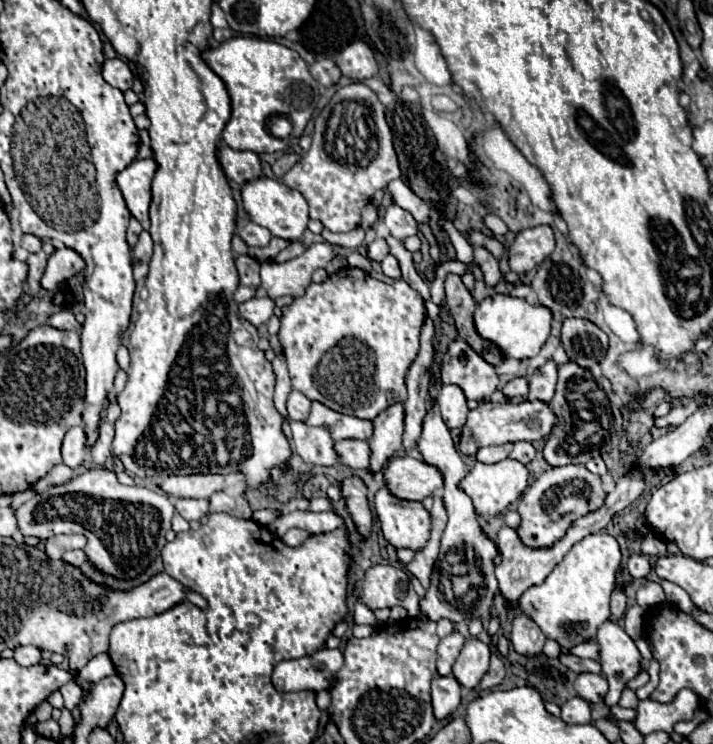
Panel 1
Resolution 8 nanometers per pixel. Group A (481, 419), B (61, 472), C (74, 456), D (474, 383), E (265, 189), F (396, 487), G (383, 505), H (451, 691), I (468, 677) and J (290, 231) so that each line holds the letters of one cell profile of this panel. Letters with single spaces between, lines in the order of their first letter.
A
B
C
D
E J
F
G
H
I

